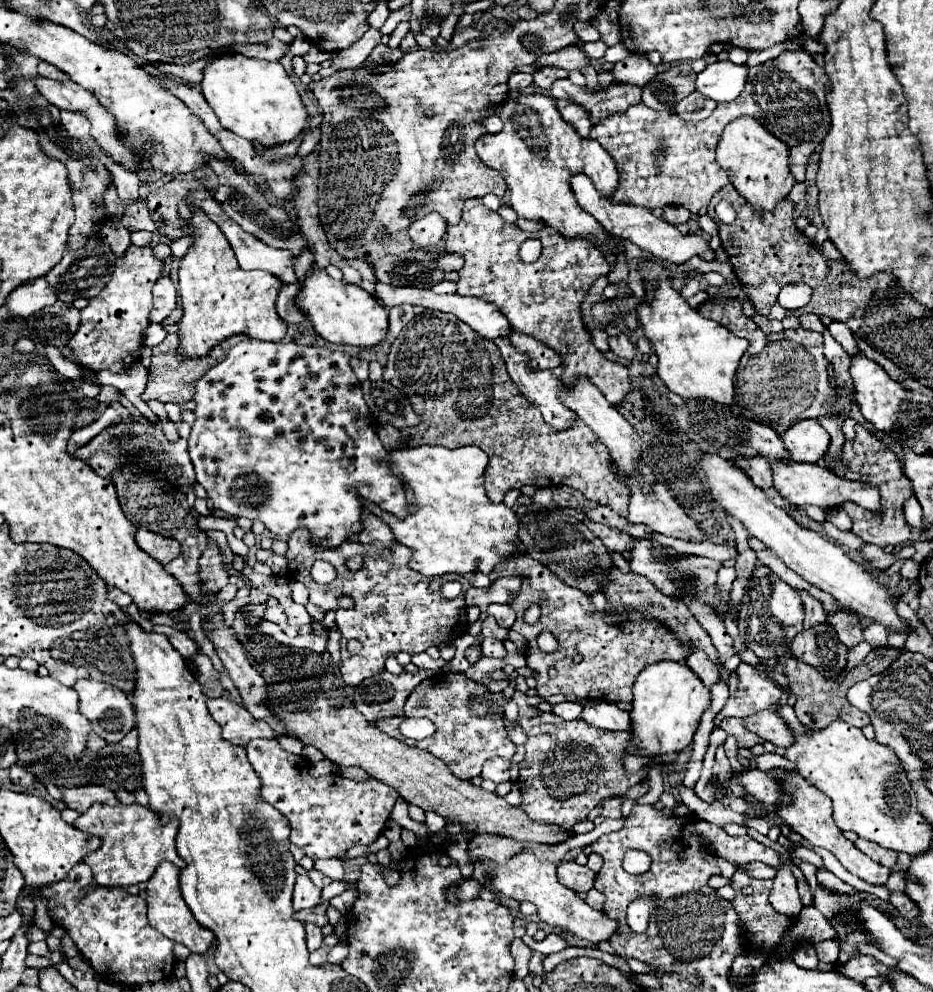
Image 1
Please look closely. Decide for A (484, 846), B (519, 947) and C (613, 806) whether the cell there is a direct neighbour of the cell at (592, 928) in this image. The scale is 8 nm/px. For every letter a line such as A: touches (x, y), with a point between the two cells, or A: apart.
A: touches (510, 857)
B: apart
C: touches (613, 818)

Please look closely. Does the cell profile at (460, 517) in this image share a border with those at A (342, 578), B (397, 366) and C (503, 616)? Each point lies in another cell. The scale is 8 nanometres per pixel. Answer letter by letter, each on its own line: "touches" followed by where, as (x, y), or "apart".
A: touches (422, 573)
B: touches (464, 446)
C: apart

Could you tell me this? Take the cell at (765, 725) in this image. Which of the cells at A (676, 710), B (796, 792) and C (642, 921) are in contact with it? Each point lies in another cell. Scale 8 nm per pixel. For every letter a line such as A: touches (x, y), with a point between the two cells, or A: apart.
A: apart
B: apart
C: apart

